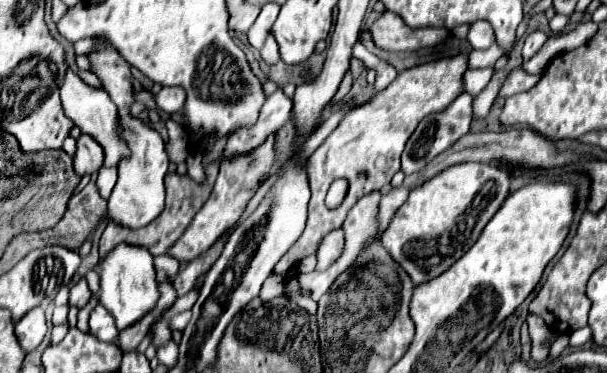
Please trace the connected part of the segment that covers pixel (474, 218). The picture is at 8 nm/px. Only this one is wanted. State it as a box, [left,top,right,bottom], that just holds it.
[381,163,509,285]

